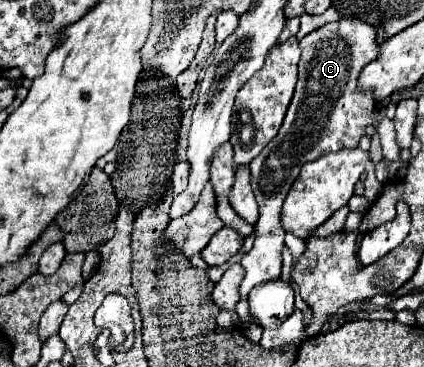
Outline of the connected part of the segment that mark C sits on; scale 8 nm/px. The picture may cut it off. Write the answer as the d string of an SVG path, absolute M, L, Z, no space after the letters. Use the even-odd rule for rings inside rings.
M341 18L309 32L299 42L303 54L299 60L299 82L295 96L285 114L279 134L265 146L265 150L249 164L251 186L259 204L259 222L255 224L255 244L249 254L241 258L241 266L247 270L241 282L241 298L247 298L257 284L277 280L281 276L281 250L285 246L285 230L281 226L281 206L291 190L301 166L323 154L343 148L357 148L365 136L365 128L373 124L373 112L377 100L371 90L359 88L361 70L379 58L377 30L355 18Z

